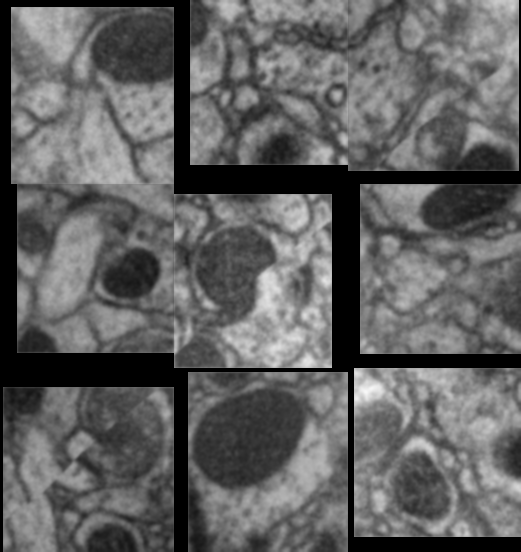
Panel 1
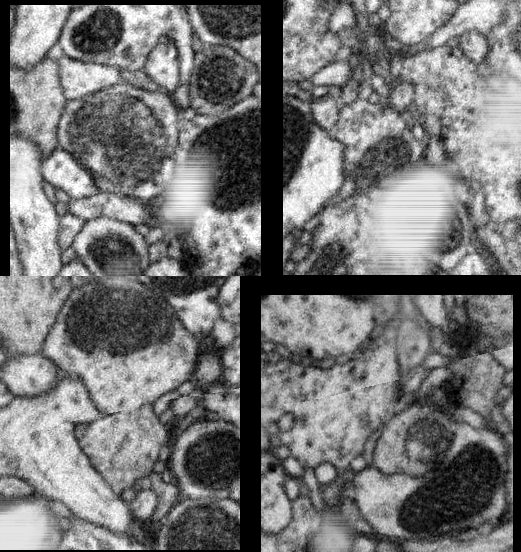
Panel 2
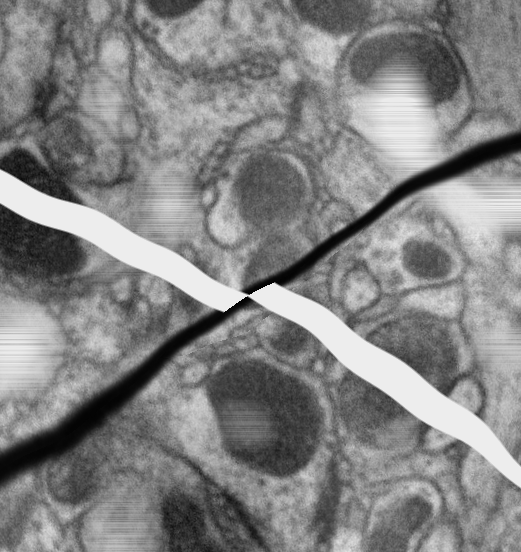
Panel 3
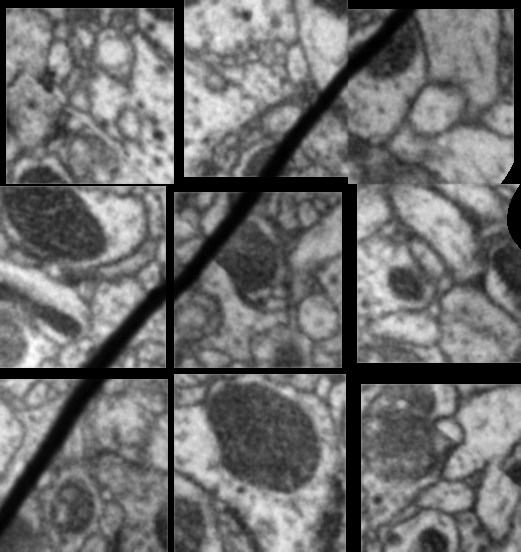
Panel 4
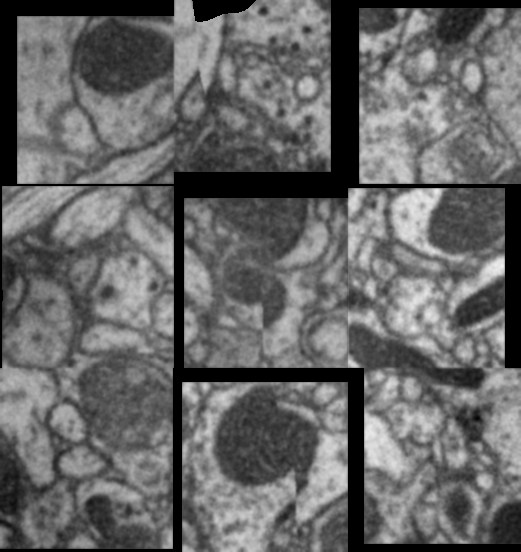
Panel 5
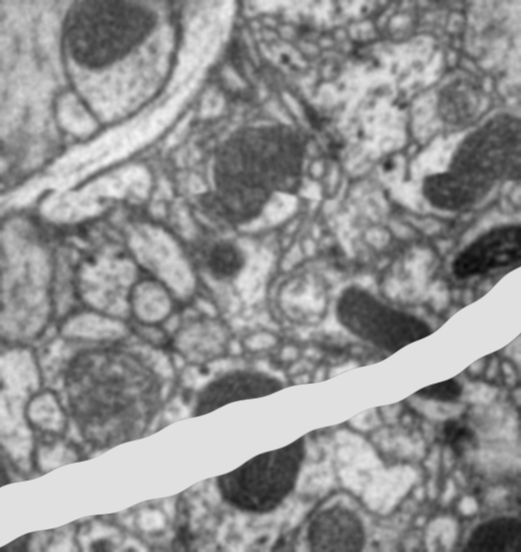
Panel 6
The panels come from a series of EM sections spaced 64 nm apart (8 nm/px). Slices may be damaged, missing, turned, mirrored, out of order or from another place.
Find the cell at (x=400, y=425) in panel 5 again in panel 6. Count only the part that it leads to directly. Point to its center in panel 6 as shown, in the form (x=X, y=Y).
(x=406, y=444)

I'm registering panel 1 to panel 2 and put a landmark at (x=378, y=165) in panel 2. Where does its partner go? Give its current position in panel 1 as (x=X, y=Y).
(x=367, y=433)

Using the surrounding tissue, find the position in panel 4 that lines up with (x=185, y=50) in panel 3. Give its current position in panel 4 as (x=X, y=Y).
(x=197, y=39)

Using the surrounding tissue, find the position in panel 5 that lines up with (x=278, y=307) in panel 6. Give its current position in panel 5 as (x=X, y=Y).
(x=309, y=347)

